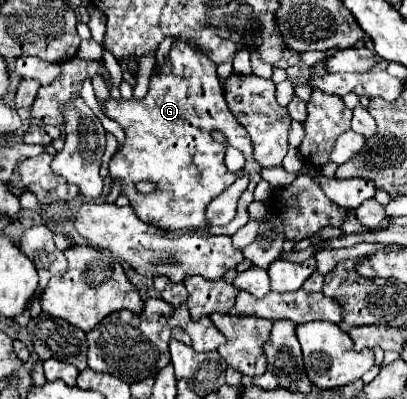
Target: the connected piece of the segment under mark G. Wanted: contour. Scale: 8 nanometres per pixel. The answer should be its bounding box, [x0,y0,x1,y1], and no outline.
[104,41,260,235]

